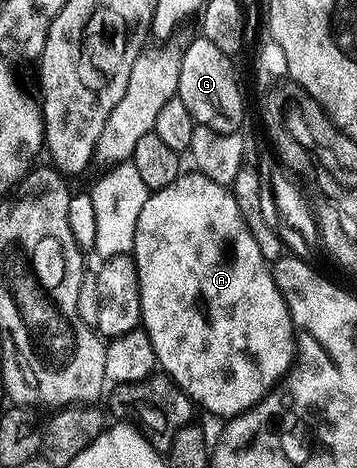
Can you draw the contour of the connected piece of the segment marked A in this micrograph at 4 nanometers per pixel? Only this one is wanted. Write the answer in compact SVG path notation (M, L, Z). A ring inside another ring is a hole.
M189 170L174 178L170 186L162 186L162 190L152 192L138 216L137 234L131 255L138 270L142 327L154 346L159 371L169 376L192 399L193 405L200 407L201 404L212 416L224 416L223 418L241 416L243 412L255 407L288 375L296 354L296 334L292 330L290 310L274 282L269 260L262 254L262 250L258 250L258 242L254 242L254 234L250 234L250 226L246 226L246 218L242 218L242 210L238 210L238 202L225 185L210 182L210 178L206 178L201 172Z

